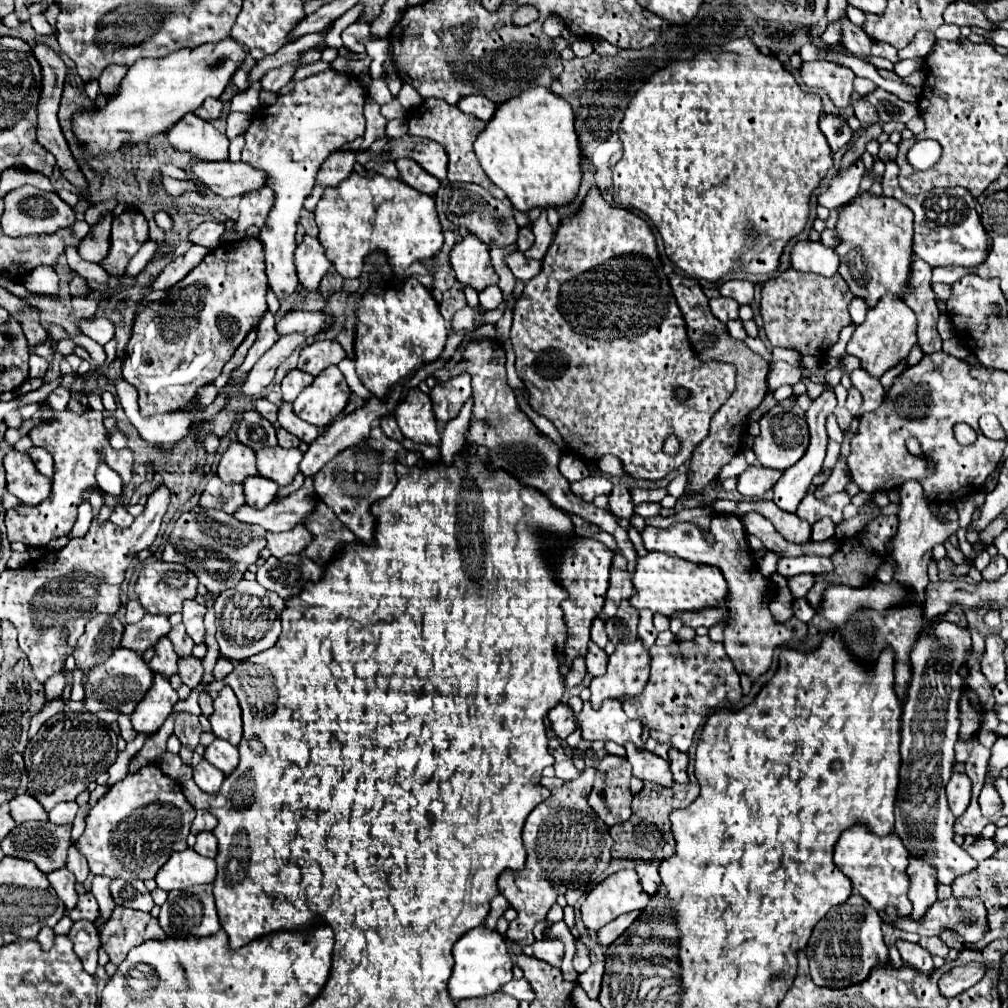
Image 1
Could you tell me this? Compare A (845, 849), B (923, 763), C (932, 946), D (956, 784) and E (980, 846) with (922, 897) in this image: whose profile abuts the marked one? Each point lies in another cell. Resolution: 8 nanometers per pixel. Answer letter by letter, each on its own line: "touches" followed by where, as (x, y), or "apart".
A: touches (908, 885)
B: touches (928, 864)
C: apart
D: apart
E: apart

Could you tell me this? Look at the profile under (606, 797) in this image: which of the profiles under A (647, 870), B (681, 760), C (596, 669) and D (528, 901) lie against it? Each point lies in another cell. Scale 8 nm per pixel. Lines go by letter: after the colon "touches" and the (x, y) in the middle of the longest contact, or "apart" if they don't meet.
A: apart
B: apart
C: apart
D: touches (591, 806)

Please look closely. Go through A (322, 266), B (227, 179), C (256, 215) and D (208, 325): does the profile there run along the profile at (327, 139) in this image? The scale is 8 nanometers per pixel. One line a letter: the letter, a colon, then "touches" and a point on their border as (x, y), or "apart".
A: touches (295, 265)
B: touches (256, 169)
C: touches (271, 206)
D: touches (264, 262)

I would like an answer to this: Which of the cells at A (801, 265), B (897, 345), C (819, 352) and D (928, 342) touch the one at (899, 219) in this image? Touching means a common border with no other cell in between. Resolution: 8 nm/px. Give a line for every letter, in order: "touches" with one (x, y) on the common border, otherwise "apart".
A: touches (838, 258)
B: touches (883, 296)
C: touches (847, 283)
D: touches (909, 275)

